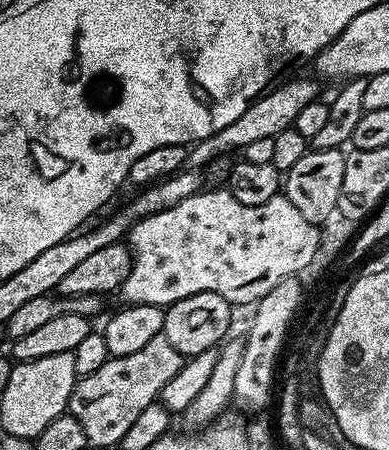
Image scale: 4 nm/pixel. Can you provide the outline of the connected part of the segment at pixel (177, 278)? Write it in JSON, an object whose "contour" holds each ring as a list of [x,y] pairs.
{"contour":[[[216,186],[213,192],[201,190],[194,193],[192,197],[185,201],[178,202],[176,206],[170,206],[169,209],[162,210],[160,213],[150,214],[149,217],[142,218],[128,233],[126,240],[132,249],[132,269],[128,277],[124,279],[124,285],[118,289],[119,295],[125,296],[128,304],[159,304],[167,306],[178,302],[182,298],[190,298],[190,294],[202,294],[203,292],[217,292],[222,298],[226,298],[228,303],[233,306],[239,304],[255,305],[264,295],[269,294],[276,286],[287,276],[295,276],[310,265],[311,260],[318,252],[320,244],[321,229],[317,225],[311,224],[306,218],[302,218],[300,211],[295,208],[294,202],[290,202],[288,197],[281,194],[270,198],[262,206],[242,206],[234,194],[230,194],[223,187]]]}

